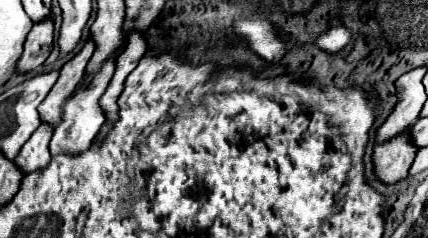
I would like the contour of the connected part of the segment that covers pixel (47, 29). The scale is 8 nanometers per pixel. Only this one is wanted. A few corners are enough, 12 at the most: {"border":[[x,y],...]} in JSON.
{"border":[[53,22],[35,24],[17,60],[25,74],[41,66],[51,52]]}

